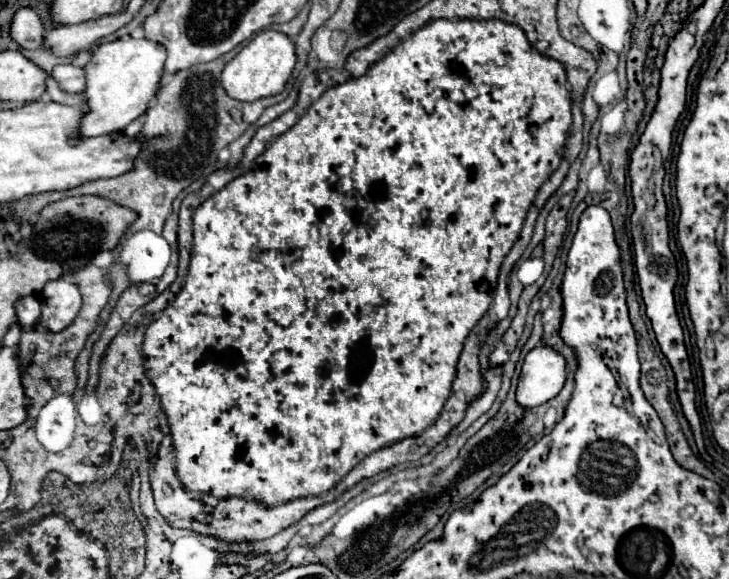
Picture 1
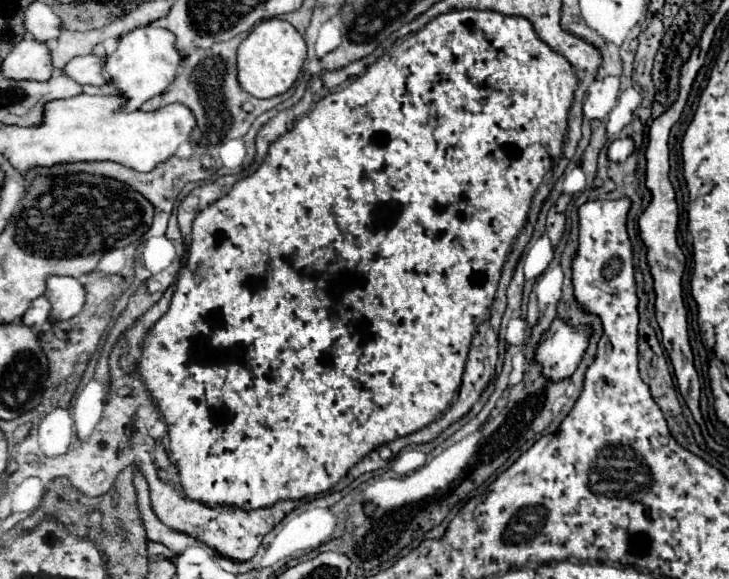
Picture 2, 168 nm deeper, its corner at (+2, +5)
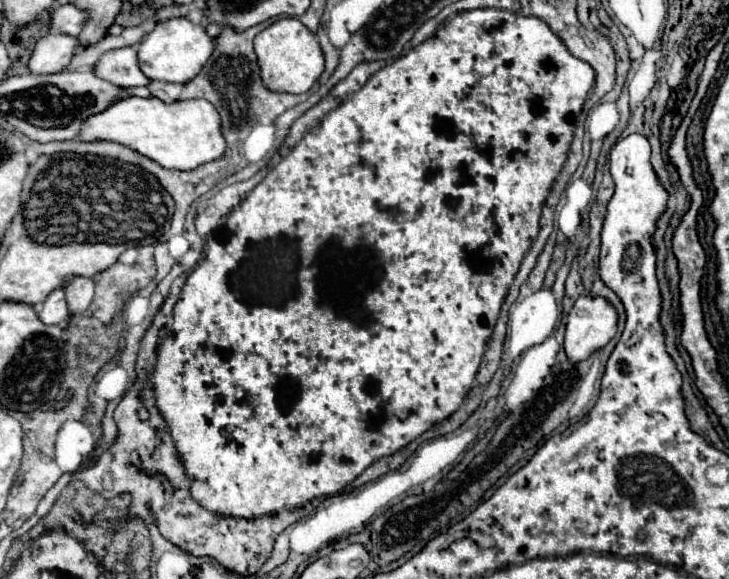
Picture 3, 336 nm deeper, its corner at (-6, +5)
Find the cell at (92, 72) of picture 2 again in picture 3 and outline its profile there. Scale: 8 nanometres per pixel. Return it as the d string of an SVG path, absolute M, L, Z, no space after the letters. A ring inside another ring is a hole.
M119 48L103 54L101 60L95 64L95 74L123 88L149 86L151 82L149 78L145 78L145 74L141 74L137 50L133 48Z

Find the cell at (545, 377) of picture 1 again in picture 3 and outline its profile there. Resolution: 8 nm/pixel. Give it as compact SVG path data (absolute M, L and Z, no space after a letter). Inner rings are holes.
M581 294L567 316L567 330L565 330L567 358L571 362L581 362L593 352L601 350L617 334L617 320L619 320L617 310L609 300L593 294Z

